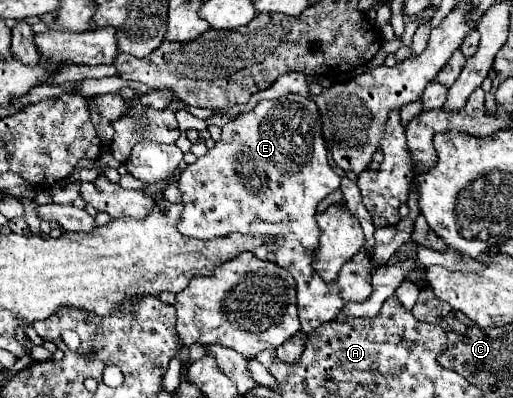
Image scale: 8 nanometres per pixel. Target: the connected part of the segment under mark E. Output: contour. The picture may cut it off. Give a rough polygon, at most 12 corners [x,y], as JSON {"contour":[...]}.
{"contour":[[261,101],[179,177],[179,233],[273,237],[303,333],[371,297],[373,221],[331,283],[315,101]]}

